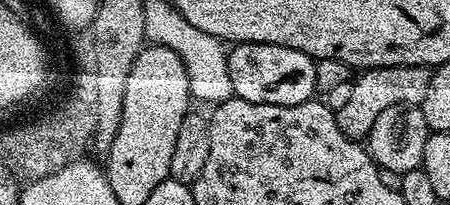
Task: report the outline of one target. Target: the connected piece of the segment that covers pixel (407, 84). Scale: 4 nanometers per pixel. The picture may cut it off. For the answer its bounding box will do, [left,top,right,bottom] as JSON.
[336,66,432,141]

